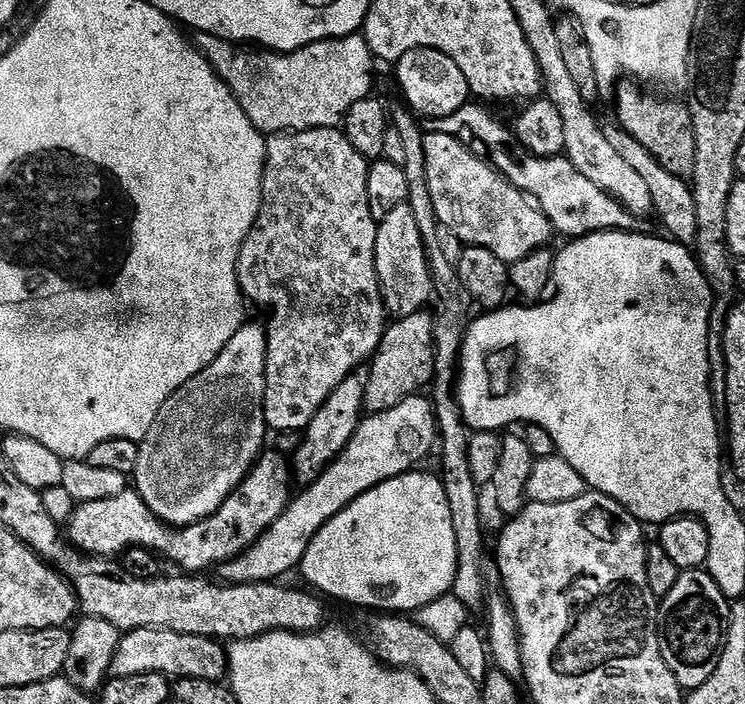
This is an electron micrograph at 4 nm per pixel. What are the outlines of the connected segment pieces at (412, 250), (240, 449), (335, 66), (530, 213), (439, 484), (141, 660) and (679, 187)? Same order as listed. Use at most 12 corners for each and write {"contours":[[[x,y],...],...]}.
{"contours":[[[414,220],[376,225],[376,269],[392,318],[423,312],[436,287]],[[246,322],[158,410],[134,490],[210,518],[265,451],[268,330]],[[363,35],[194,43],[260,132],[335,128],[373,95]],[[428,132],[436,217],[509,266],[549,247],[539,204]],[[403,472],[310,542],[325,597],[415,614],[451,593],[444,482]],[[165,628],[121,635],[111,675],[223,681],[225,645]],[[615,119],[600,129],[646,181],[652,209],[677,244],[695,245],[693,185]]]}

